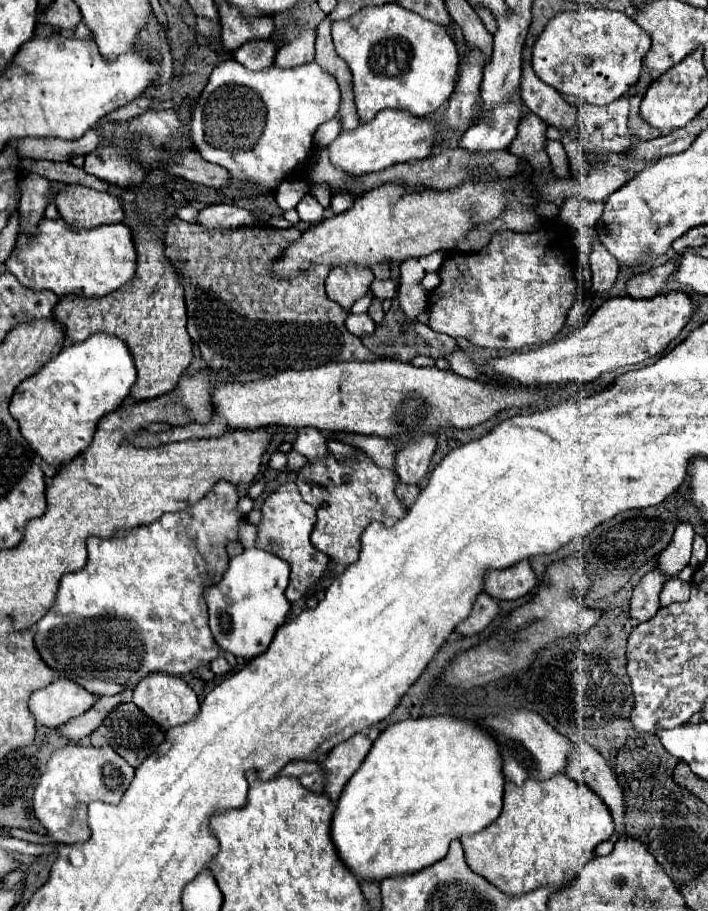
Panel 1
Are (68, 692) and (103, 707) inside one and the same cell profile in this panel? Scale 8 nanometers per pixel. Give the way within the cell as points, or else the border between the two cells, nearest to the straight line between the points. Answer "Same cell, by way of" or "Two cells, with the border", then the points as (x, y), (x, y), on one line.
Two cells, with the border (58, 729), (62, 725), (69, 723), (72, 719), (89, 711), (98, 702), (99, 698)

